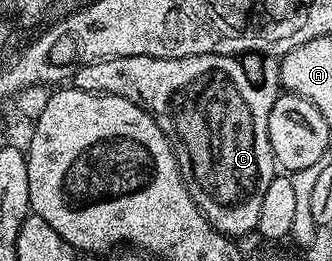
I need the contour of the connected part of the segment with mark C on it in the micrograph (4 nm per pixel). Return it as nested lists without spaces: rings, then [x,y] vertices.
[[[218,53],[177,59],[133,55],[94,61],[91,65],[78,66],[73,73],[74,88],[124,97],[151,114],[157,127],[161,127],[164,135],[171,140],[175,162],[179,164],[179,173],[193,203],[197,203],[212,229],[232,239],[256,232],[265,191],[277,175],[275,156],[269,147],[269,111],[281,92],[278,64],[265,66],[263,82],[254,85],[246,67],[239,61],[242,60]]]

